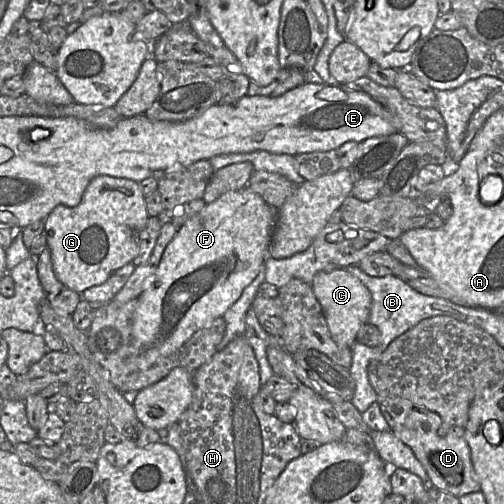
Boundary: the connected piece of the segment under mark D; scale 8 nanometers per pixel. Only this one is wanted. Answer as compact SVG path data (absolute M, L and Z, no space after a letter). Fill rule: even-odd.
M379 394L377 402L390 430L413 451L436 490L450 493L457 498L481 490L464 428L451 426L446 435L440 436L438 430L443 420L436 412L395 395Z

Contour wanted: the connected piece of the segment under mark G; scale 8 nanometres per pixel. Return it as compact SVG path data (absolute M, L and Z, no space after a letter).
M97 176L88 184L75 207L56 206L45 218L47 247L55 276L79 294L98 286L139 253L139 233L149 215L140 184L126 178Z

